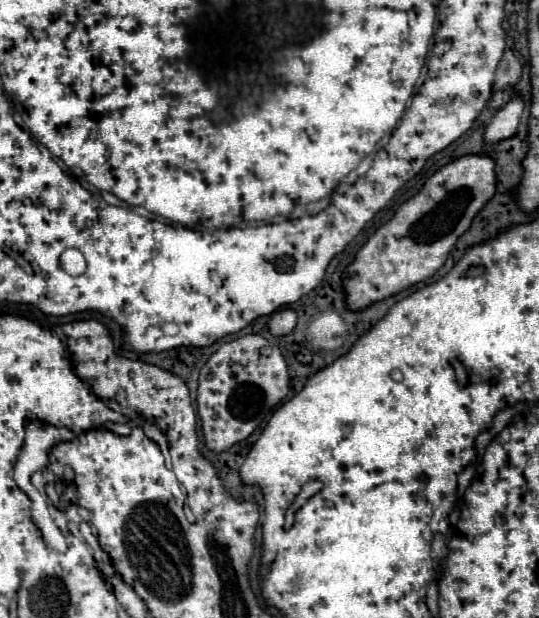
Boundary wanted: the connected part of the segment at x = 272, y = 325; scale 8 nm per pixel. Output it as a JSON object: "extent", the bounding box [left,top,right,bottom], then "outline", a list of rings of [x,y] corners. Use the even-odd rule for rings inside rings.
{"extent":[269,310,297,336],"outline":[[[281,310],[281,312],[275,312],[269,320],[269,332],[273,336],[285,336],[289,334],[297,324],[297,314],[295,310]]]}

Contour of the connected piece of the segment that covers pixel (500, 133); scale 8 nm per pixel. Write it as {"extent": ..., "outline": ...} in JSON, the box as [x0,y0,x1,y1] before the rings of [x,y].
{"extent":[483,96,523,144],"outline":[[[513,96],[509,104],[505,104],[497,114],[491,118],[491,122],[485,128],[483,140],[487,144],[495,144],[499,140],[511,138],[517,132],[520,124],[521,112],[523,112],[523,100],[519,96]]]}

